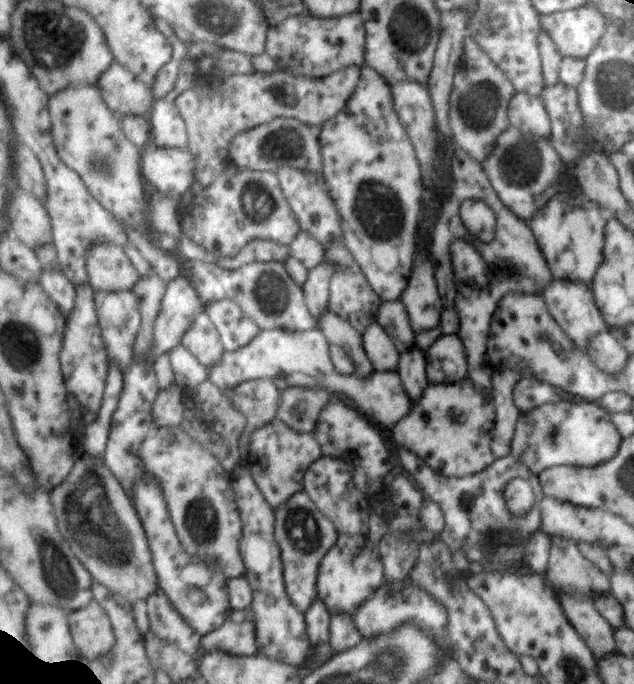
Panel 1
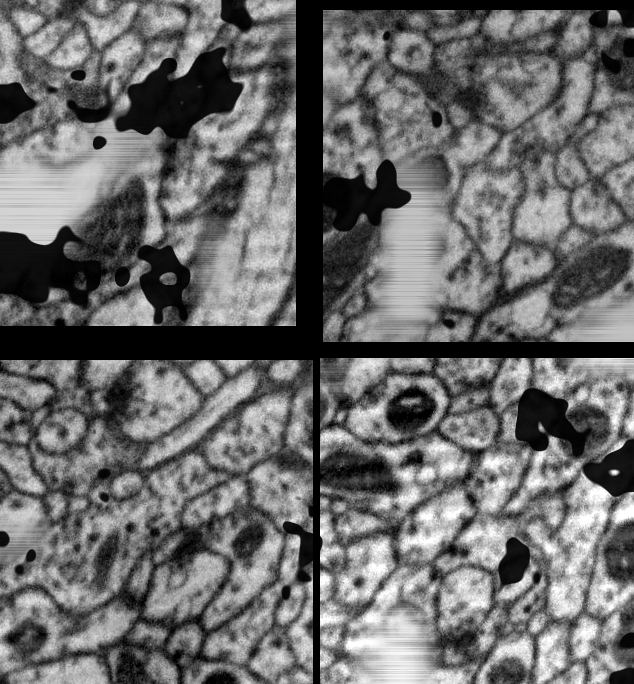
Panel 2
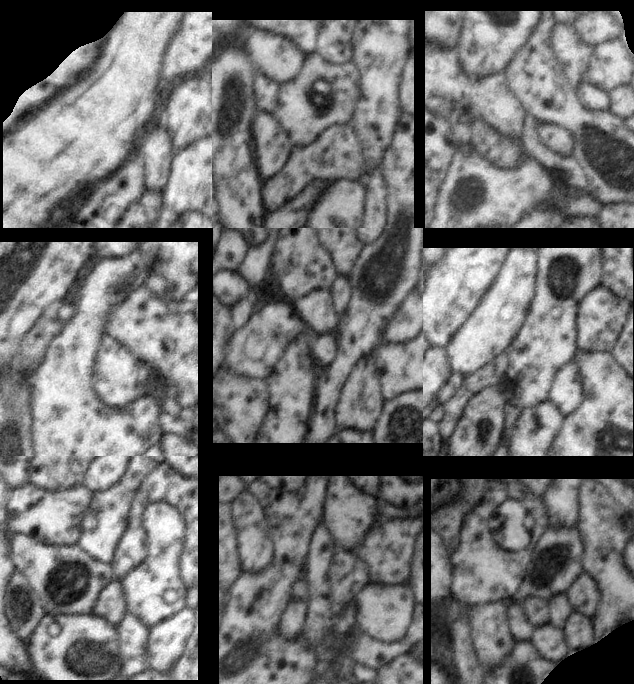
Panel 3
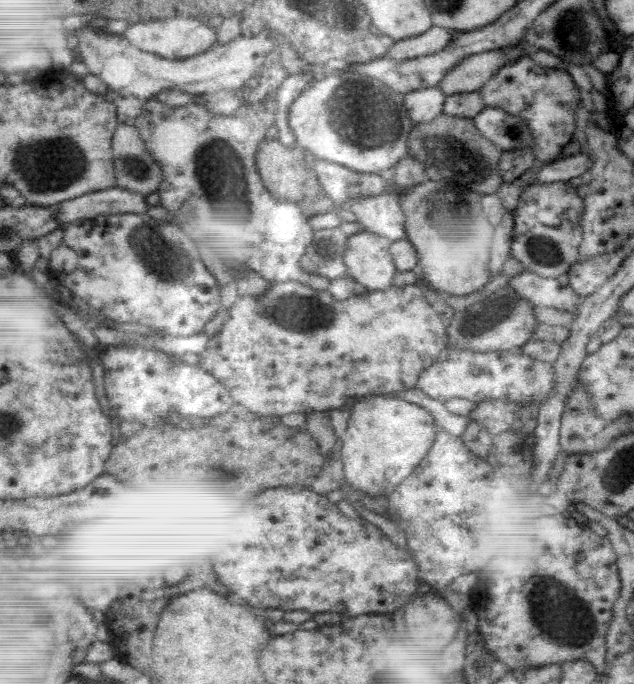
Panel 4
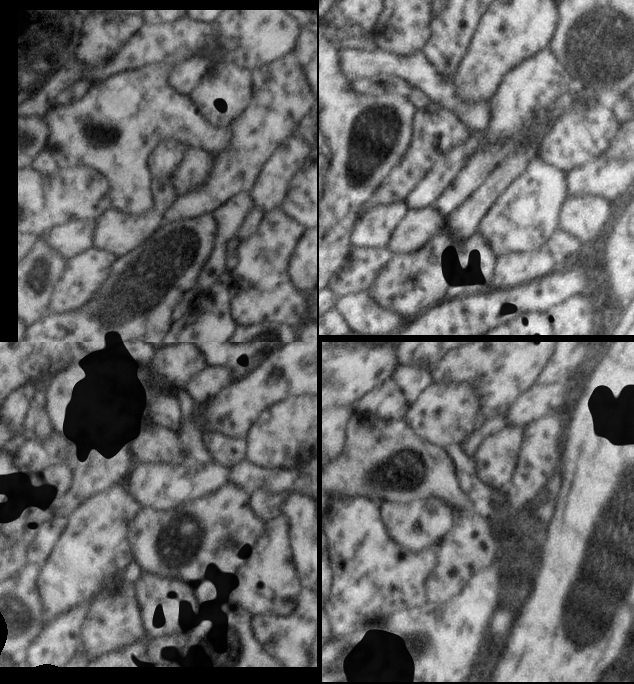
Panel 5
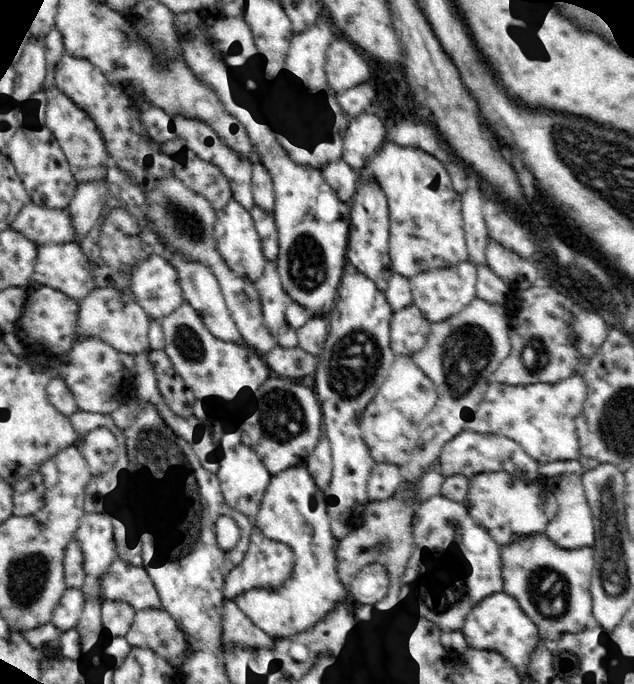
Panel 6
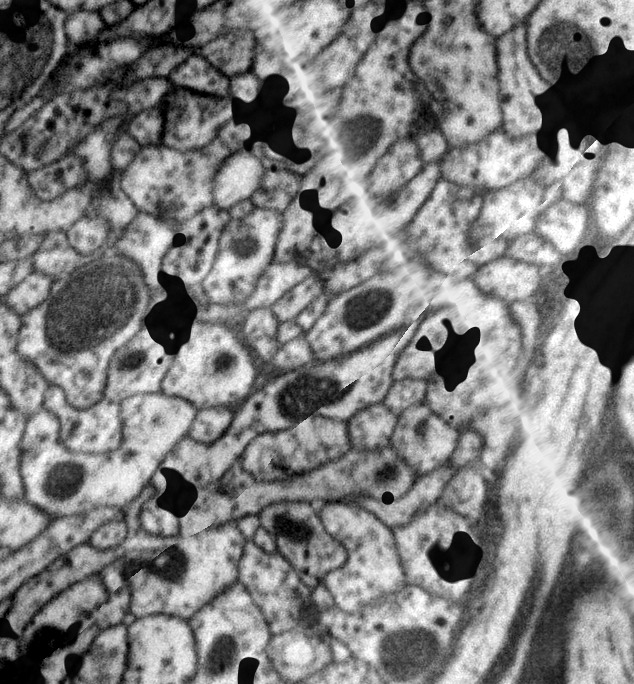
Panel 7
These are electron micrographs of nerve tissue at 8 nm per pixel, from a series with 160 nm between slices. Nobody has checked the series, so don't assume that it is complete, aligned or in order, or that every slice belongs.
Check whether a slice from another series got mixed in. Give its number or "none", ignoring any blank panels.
4

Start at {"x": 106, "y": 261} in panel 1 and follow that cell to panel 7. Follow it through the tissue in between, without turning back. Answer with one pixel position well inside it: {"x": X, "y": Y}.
{"x": 423, "y": 439}

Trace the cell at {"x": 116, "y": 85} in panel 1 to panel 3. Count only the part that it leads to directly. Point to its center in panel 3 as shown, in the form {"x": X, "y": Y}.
{"x": 279, "y": 59}

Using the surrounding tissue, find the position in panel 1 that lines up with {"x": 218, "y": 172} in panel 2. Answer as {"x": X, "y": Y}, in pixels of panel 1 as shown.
{"x": 22, "y": 422}

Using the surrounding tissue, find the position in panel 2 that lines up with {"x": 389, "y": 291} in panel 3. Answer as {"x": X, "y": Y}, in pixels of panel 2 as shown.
{"x": 633, "y": 619}

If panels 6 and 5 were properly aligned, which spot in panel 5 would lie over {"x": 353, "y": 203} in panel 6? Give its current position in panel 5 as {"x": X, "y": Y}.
{"x": 458, "y": 299}

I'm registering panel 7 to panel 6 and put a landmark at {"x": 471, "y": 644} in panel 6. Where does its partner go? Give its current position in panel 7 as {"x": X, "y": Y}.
{"x": 141, "y": 621}

